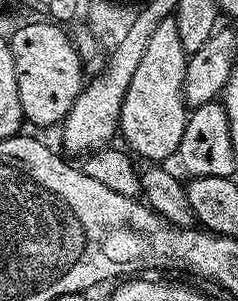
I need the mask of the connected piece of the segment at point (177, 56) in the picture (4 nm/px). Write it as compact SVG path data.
M175 18L158 21L158 29L150 36L146 44L146 53L138 69L134 69L134 77L126 89L126 97L120 110L119 138L125 139L144 161L168 161L180 150L182 129L186 129L188 112L184 102L183 77L190 53L182 49L182 40L178 37L178 25Z

